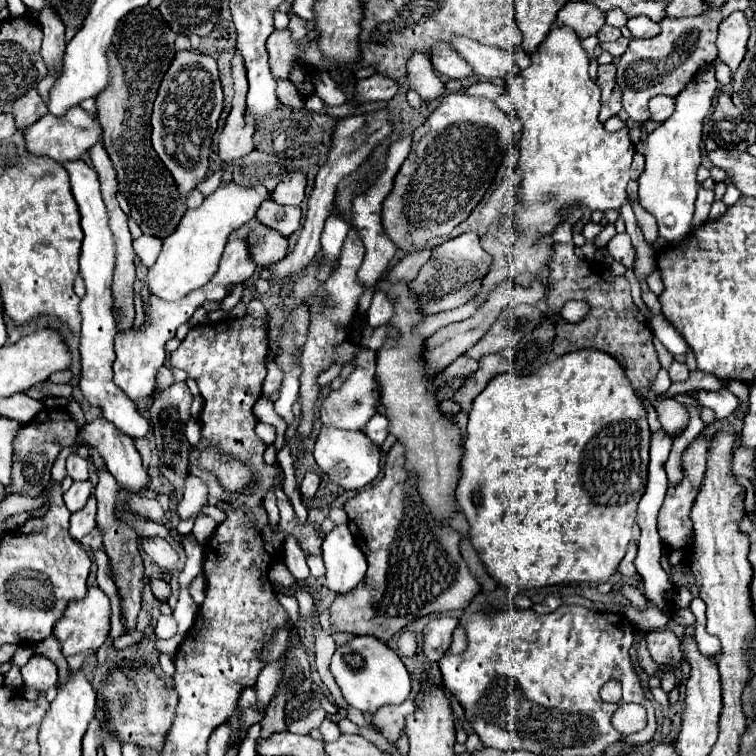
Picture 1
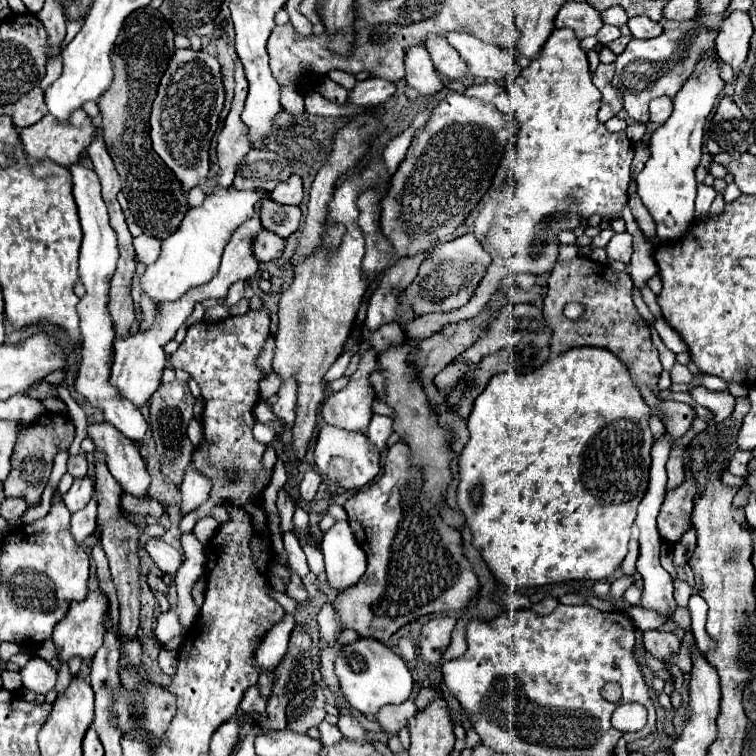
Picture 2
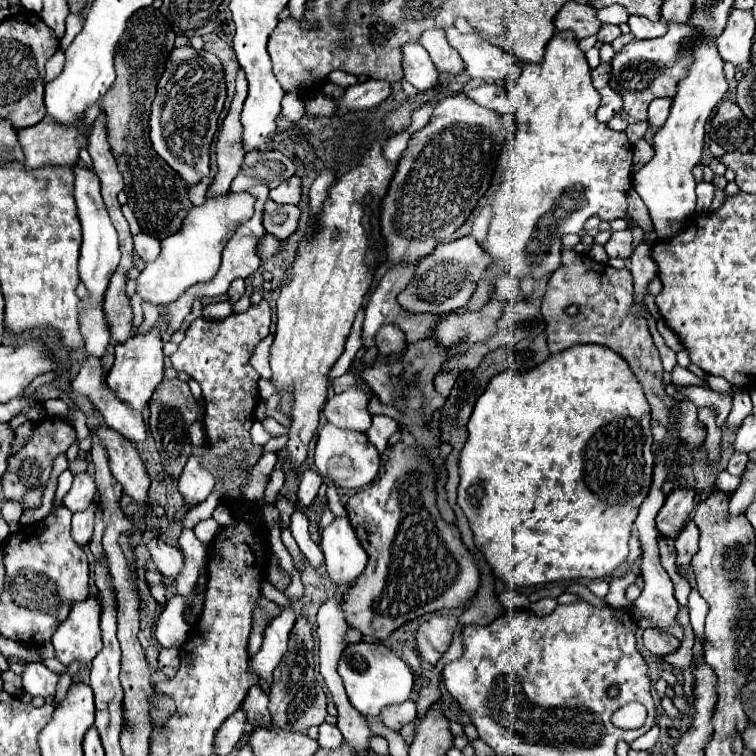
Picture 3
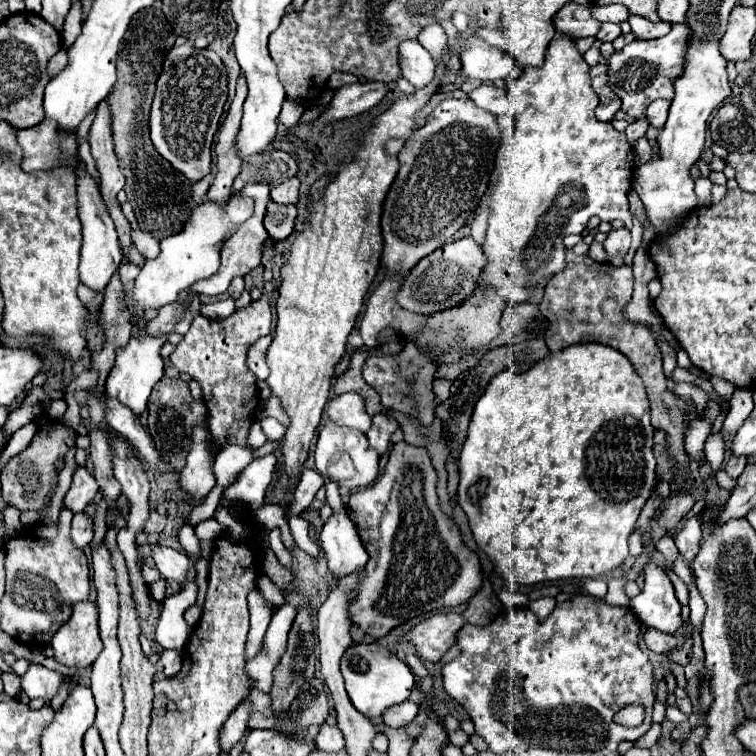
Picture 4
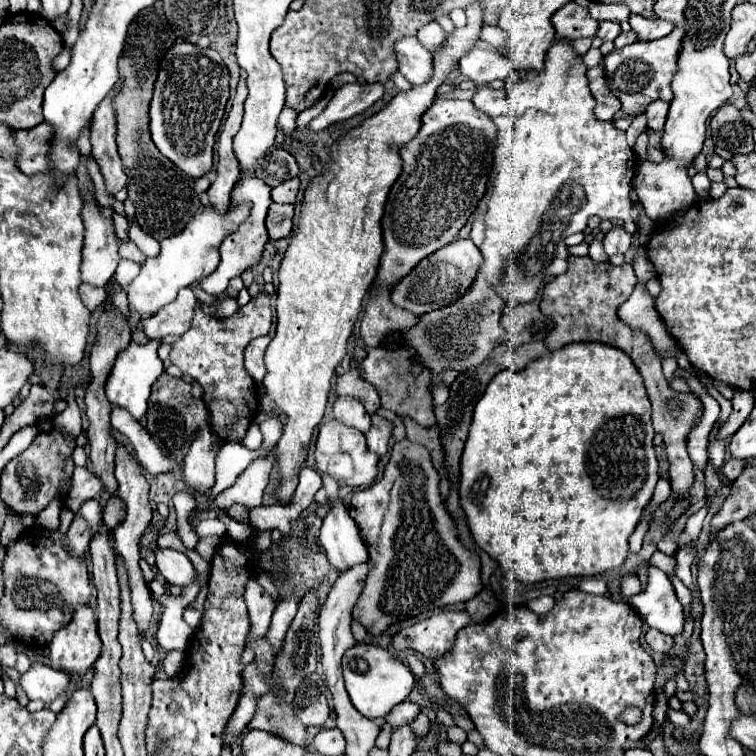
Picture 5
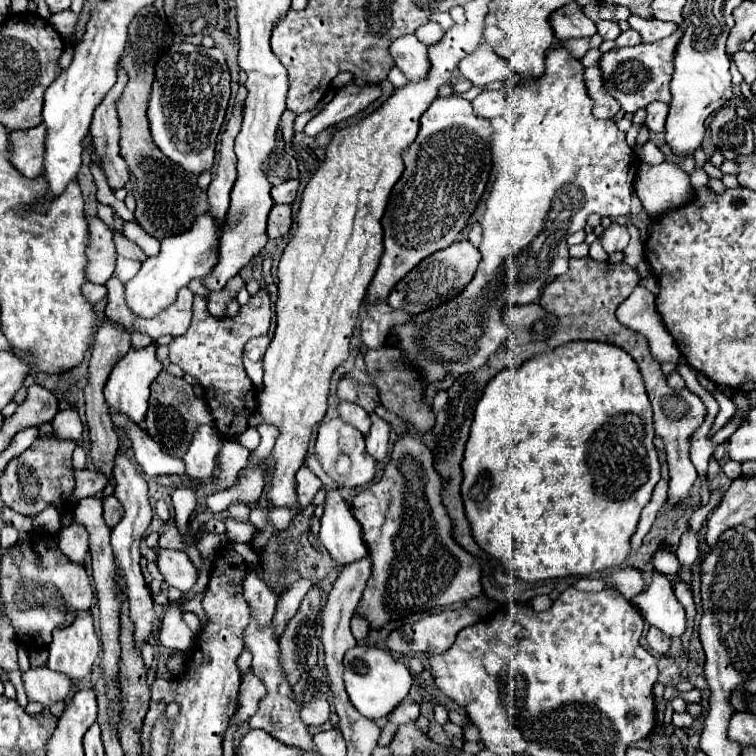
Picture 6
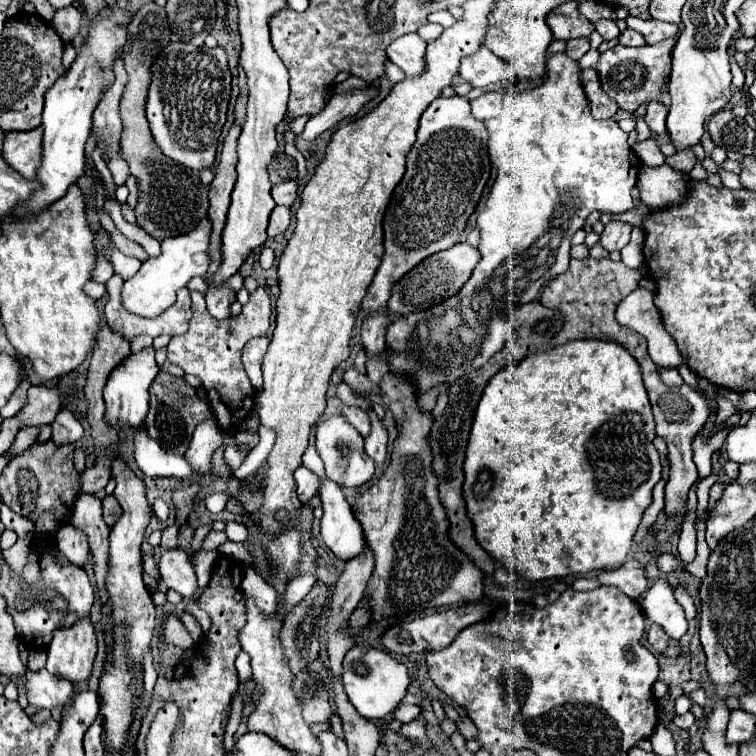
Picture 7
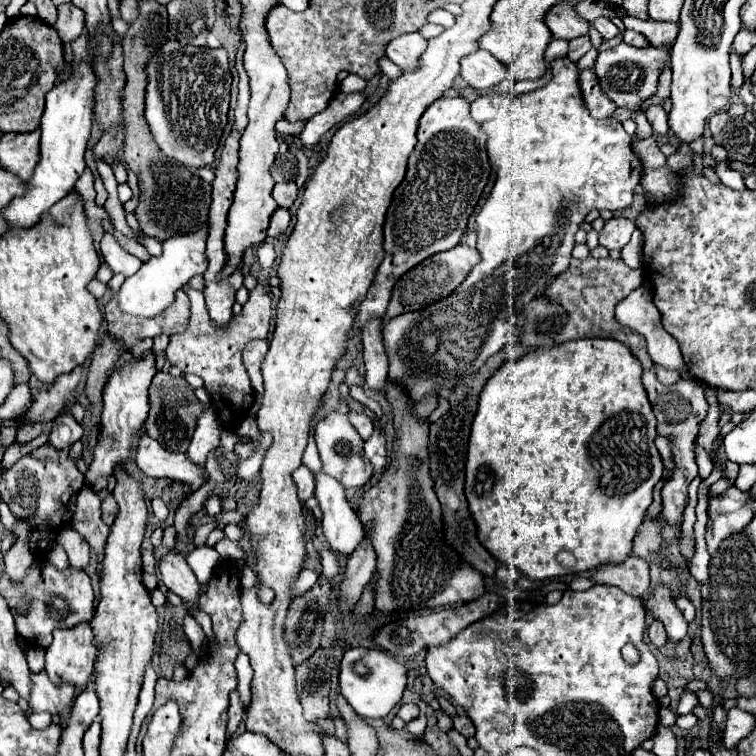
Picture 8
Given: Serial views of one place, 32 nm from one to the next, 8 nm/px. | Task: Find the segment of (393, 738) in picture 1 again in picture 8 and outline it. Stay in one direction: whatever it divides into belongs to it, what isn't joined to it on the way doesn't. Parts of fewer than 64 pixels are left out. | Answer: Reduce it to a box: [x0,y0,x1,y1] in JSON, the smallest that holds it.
[396,704,418,722]

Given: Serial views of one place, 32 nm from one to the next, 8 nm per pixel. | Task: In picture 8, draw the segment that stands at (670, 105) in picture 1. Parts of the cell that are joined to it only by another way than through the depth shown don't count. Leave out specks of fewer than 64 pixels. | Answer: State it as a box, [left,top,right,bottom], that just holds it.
[646,104,670,134]

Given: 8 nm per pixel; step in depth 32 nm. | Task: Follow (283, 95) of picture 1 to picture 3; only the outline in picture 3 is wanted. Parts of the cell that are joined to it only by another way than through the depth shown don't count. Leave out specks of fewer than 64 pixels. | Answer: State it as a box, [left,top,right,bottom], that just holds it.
[282,92,306,122]

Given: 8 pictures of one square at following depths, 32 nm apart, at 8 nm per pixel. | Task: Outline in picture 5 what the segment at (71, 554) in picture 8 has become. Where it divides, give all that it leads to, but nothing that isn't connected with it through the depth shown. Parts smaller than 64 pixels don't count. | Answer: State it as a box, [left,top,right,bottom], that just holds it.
[66,516,92,556]

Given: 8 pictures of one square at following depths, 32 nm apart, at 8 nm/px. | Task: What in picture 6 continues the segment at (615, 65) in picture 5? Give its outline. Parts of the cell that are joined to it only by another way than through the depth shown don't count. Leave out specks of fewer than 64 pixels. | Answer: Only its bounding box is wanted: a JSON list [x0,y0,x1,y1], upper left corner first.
[600,28,682,114]

